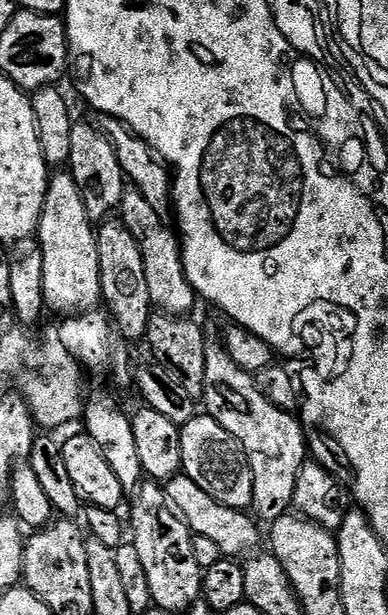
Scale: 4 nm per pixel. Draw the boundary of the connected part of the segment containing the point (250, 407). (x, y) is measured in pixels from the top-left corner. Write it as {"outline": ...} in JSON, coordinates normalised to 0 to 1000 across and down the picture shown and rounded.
{"outline":[[[528,556],[531,567],[531,620],[526,621],[526,639],[521,655],[531,660],[534,673],[582,698],[621,719],[624,730],[631,732],[642,743],[644,763],[652,766],[652,815],[647,829],[655,833],[662,846],[698,847],[745,836],[755,829],[753,810],[758,808],[758,795],[763,793],[763,777],[778,763],[778,756],[789,751],[784,740],[784,706],[786,696],[778,693],[776,683],[765,680],[755,670],[729,668],[706,659],[696,659],[696,652],[686,652],[686,646],[675,646],[675,639],[665,633],[657,615],[642,610],[637,603],[626,603],[613,593],[603,593],[603,587],[593,580],[585,563],[575,556],[546,558]]]}

